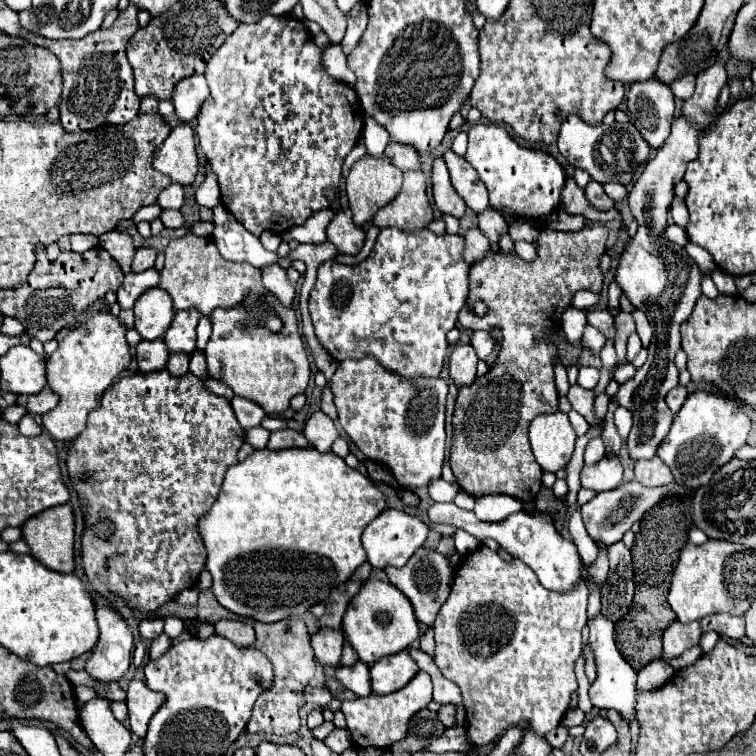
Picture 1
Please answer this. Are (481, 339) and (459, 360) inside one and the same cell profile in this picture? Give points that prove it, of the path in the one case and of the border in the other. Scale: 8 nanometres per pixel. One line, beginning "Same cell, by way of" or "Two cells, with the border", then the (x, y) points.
Two cells, with the border (468, 341), (472, 345), (472, 348), (476, 351), (476, 354), (478, 355), (479, 359)

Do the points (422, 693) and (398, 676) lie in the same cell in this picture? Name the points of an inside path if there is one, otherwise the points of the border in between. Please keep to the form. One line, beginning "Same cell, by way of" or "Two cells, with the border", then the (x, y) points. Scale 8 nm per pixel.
Two cells, with the border (372, 692), (378, 696), (394, 693), (396, 690), (404, 688), (419, 670)

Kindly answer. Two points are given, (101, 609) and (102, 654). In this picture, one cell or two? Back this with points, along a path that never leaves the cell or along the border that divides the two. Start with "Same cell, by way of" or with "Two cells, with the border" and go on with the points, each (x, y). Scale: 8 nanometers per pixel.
Same cell, by way of (103, 653)

